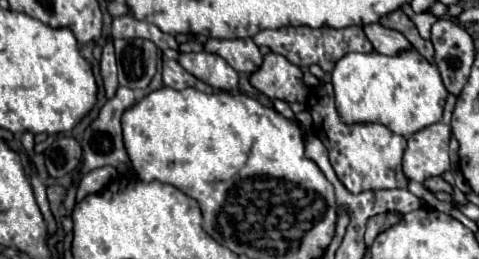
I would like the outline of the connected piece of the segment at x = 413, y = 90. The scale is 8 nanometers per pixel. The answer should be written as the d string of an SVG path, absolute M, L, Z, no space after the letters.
M416 48L402 50L396 56L384 56L380 52L350 52L336 62L332 84L342 122L380 122L404 138L440 122L448 98L438 66L426 60Z

